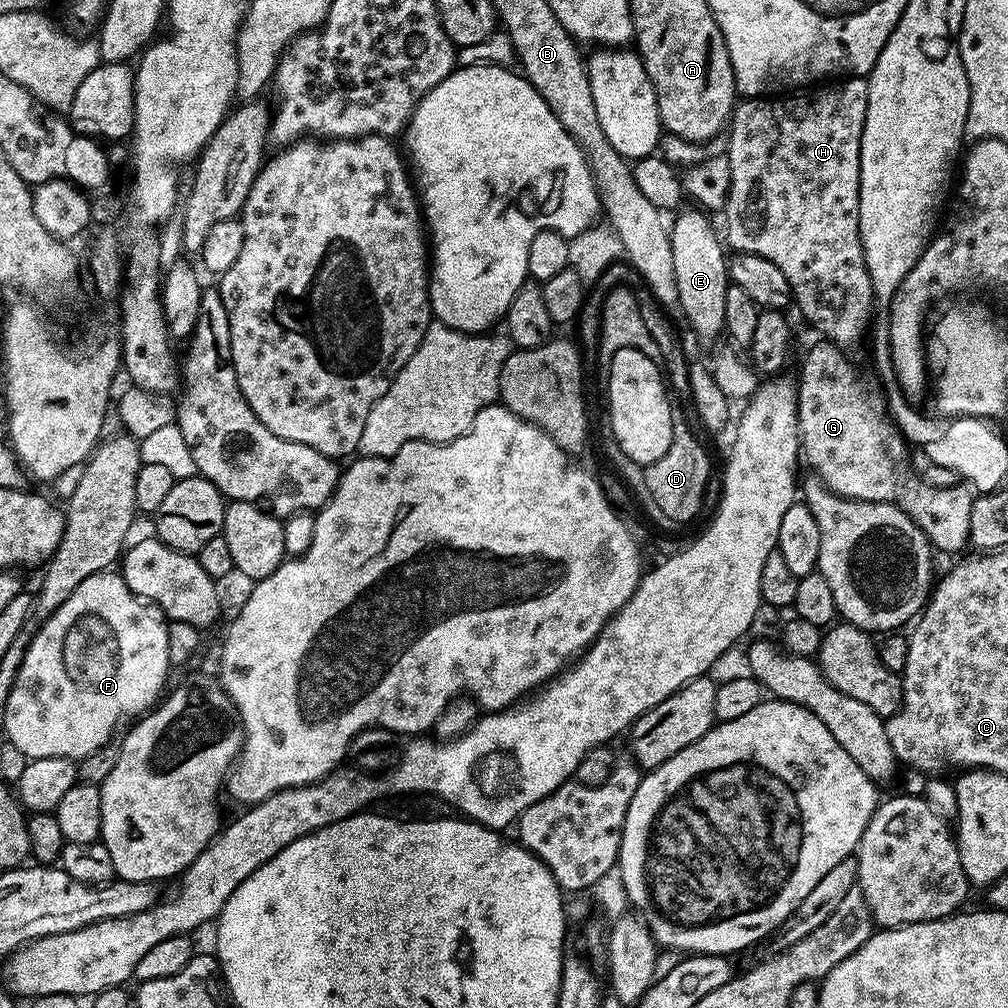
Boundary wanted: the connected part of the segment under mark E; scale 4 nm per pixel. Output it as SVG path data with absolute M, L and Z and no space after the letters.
M681 211L681 216L670 224L674 250L674 282L678 282L679 309L683 309L688 315L693 330L700 336L712 336L715 332L724 332L726 290L730 283L728 260L724 256L726 248L718 235L717 225L715 228L703 211L696 211L698 212Z

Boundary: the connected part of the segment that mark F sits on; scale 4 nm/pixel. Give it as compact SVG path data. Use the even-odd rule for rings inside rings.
M107 570L86 578L74 590L70 598L58 610L55 610L51 617L43 621L34 632L32 641L22 660L21 669L18 670L17 677L14 678L9 700L6 702L5 714L2 717L4 728L8 731L8 736L6 736L7 743L18 746L18 750L22 750L22 754L26 754L29 760L37 760L38 758L66 758L67 760L79 762L85 756L94 754L94 750L98 750L115 737L112 735L115 734L120 720L126 719L127 716L139 718L145 715L161 699L162 693L160 691L163 690L164 683L168 680L168 671L170 671L168 651L166 650L168 625L169 621L166 619L163 610L157 604L151 604L150 601L136 596L130 590L130 586L126 586L124 577L115 571Z

